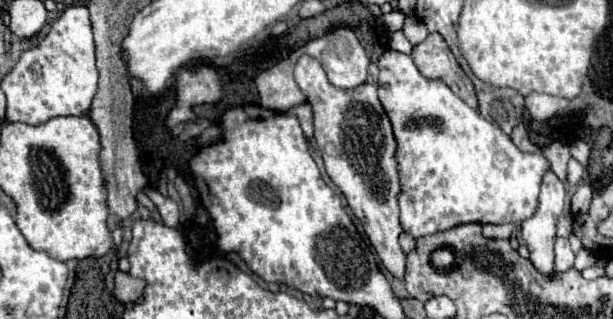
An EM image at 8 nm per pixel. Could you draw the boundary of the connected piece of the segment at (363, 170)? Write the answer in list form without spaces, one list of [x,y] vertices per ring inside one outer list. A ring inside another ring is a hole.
[[[301,57],[295,65],[295,81],[299,89],[303,89],[303,95],[307,97],[307,103],[313,107],[313,125],[315,125],[315,141],[317,149],[323,155],[325,171],[331,177],[331,181],[341,189],[345,195],[349,207],[353,209],[353,215],[361,221],[371,245],[375,247],[379,259],[387,267],[387,271],[401,279],[405,277],[405,253],[399,247],[399,235],[403,233],[401,221],[399,221],[399,173],[397,173],[397,141],[393,137],[391,121],[377,97],[377,85],[375,83],[361,83],[355,89],[335,89],[325,75],[323,65],[317,59]]]

